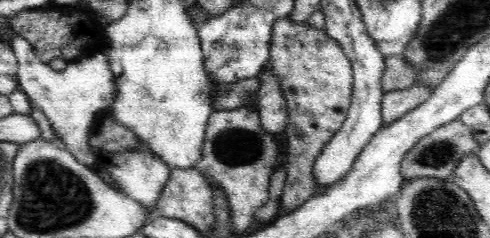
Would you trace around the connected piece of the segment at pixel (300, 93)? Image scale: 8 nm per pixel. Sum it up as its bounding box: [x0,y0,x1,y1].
[269,16,354,214]

